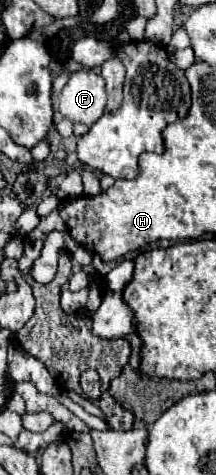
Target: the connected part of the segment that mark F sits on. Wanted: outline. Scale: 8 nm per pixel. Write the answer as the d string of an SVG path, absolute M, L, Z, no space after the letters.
M91 70L75 72L59 94L57 110L71 122L91 126L105 112L105 82Z

